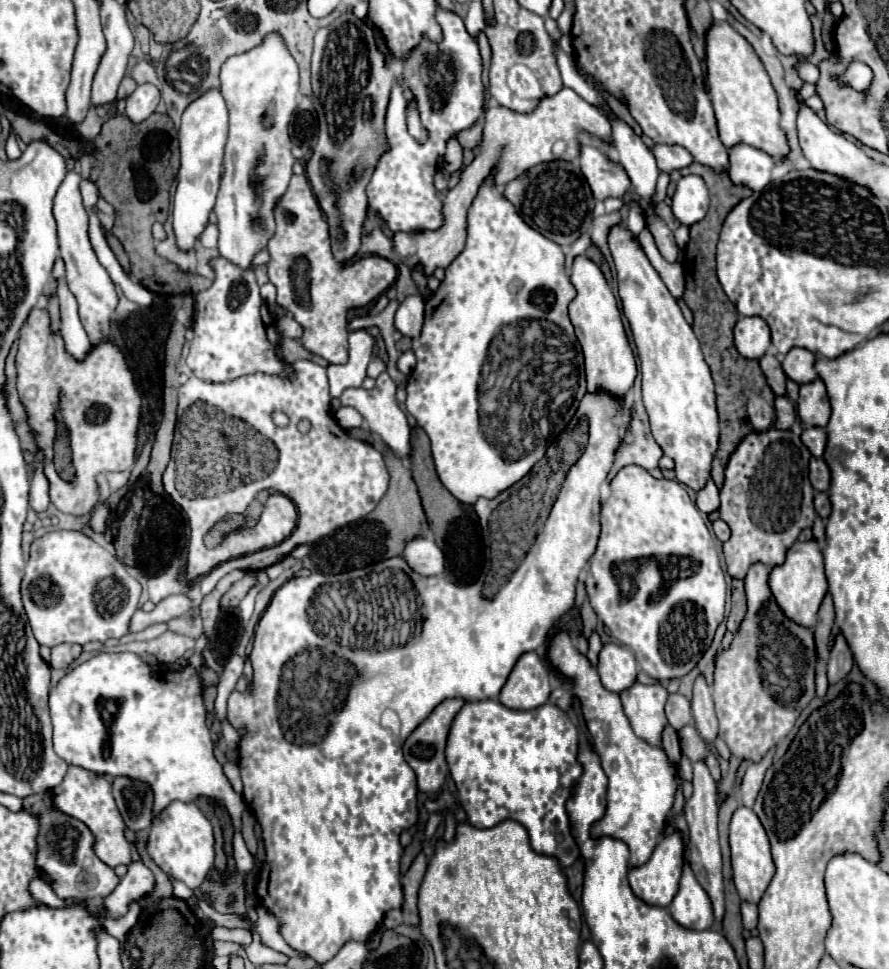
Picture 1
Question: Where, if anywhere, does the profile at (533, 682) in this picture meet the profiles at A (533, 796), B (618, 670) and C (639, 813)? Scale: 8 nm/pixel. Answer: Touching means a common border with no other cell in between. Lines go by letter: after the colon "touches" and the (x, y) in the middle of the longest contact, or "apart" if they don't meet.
A: touches (520, 709)
B: apart
C: touches (547, 662)

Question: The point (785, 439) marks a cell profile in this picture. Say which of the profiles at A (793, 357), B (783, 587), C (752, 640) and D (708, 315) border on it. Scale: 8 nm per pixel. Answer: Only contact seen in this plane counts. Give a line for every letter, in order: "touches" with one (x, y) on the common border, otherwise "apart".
A: apart
B: touches (785, 555)
C: touches (754, 564)
D: touches (729, 456)

